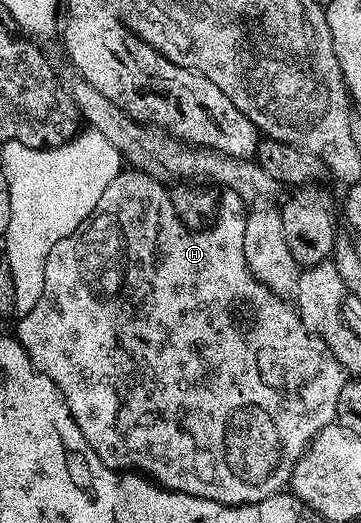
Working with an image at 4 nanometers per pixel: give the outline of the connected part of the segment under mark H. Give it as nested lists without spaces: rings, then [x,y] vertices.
[[[128,168],[126,171],[121,171],[117,175],[117,179],[113,179],[113,183],[109,183],[109,187],[105,187],[105,192],[101,194],[101,200],[98,201],[95,212],[86,221],[82,221],[77,228],[70,230],[61,239],[61,243],[53,246],[53,251],[49,251],[49,259],[45,259],[45,291],[41,291],[41,300],[37,302],[37,307],[33,307],[33,311],[29,311],[29,315],[18,318],[17,340],[23,344],[23,350],[29,355],[36,371],[44,373],[59,388],[77,427],[81,427],[81,435],[85,435],[85,443],[89,443],[89,447],[93,447],[93,451],[97,455],[97,459],[101,459],[101,463],[105,463],[111,469],[134,471],[144,477],[150,477],[162,489],[172,489],[174,493],[193,495],[201,499],[216,501],[222,505],[257,503],[261,499],[269,499],[269,495],[284,492],[290,486],[293,467],[301,459],[301,455],[309,447],[311,440],[324,427],[336,420],[345,374],[341,363],[337,363],[337,359],[333,359],[333,351],[329,351],[329,347],[325,347],[325,343],[321,343],[321,339],[317,339],[317,335],[310,333],[305,327],[305,323],[301,323],[294,304],[288,303],[273,291],[269,291],[269,287],[265,287],[253,275],[253,271],[249,271],[249,263],[245,263],[245,223],[247,218],[243,198],[238,197],[235,193],[224,192],[218,202],[215,219],[206,227],[190,229],[174,213],[168,190],[168,186],[164,185],[162,181],[155,181],[149,175],[140,173],[138,169]]]

